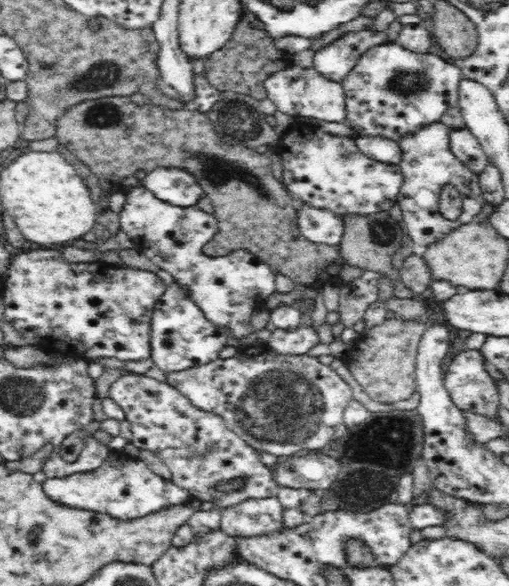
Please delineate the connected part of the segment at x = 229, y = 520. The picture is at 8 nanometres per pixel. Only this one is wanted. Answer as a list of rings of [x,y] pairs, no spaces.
[[[277,498],[248,500],[239,507],[221,511],[220,530],[231,537],[276,532],[283,526],[282,510],[283,507]]]

